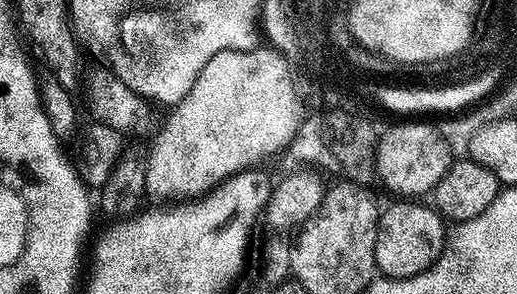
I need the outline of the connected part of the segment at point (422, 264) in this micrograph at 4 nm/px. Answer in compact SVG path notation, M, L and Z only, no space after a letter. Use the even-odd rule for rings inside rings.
M398 199L395 205L381 210L375 241L375 265L382 277L411 277L420 275L442 254L448 236L444 218L429 204L418 205L414 199Z

